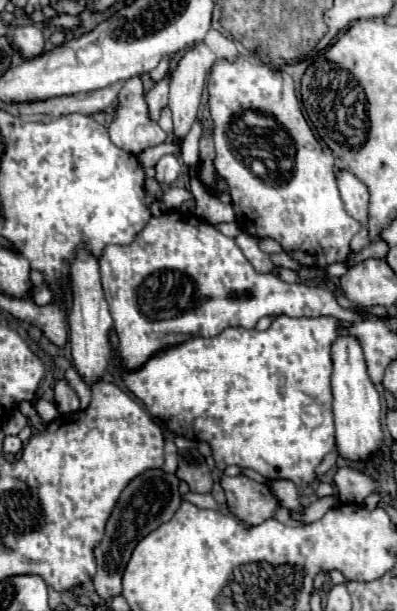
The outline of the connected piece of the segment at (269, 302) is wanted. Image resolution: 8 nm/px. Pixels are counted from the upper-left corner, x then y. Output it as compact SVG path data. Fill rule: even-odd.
M169 211L169 213L163 213L159 217L151 217L149 223L145 225L145 229L141 231L141 235L129 245L109 245L109 247L105 247L105 251L103 251L101 259L99 259L99 265L101 265L101 283L103 283L105 299L109 303L109 311L111 311L111 317L113 317L113 327L115 327L115 331L119 335L119 355L121 355L121 361L123 361L125 369L141 367L153 353L157 353L159 349L173 343L173 333L181 333L181 335L187 335L187 337L215 337L225 327L239 325L239 327L245 327L245 329L253 329L255 323L265 315L289 315L289 317L321 317L321 315L327 315L327 317L335 317L335 319L345 321L345 323L353 323L355 319L363 319L363 315L359 315L357 311L341 309L339 303L335 301L333 293L327 291L321 285L291 285L291 283L281 281L279 277L275 277L272 273L257 273L253 269L253 265L243 257L241 249L235 245L233 239L225 237L213 225L197 219L195 215L187 215L187 213L183 215L179 211Z

